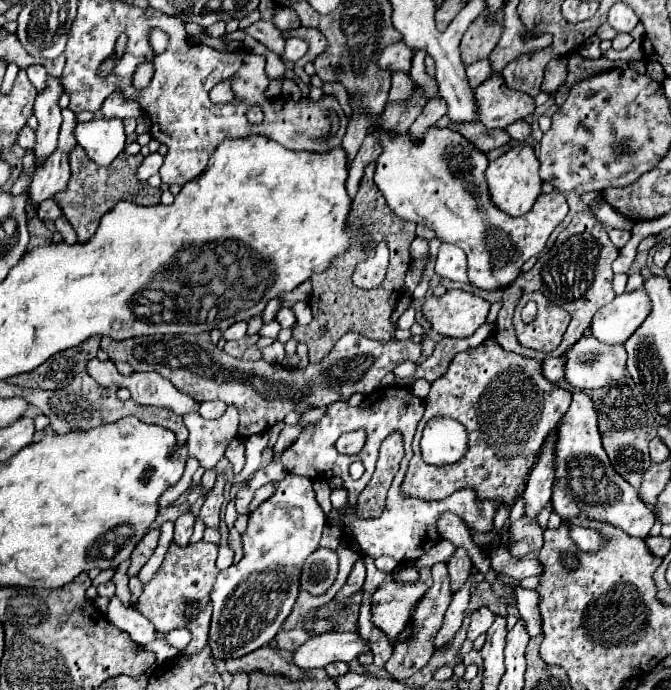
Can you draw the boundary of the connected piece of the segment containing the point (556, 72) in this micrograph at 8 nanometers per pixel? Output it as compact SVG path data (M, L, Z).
M560 57L560 59L554 59L546 65L546 71L544 71L544 83L542 83L542 91L548 91L548 93L554 93L558 89L558 85L566 79L566 57Z

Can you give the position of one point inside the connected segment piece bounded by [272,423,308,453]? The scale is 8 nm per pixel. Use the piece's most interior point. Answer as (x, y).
(290, 432)

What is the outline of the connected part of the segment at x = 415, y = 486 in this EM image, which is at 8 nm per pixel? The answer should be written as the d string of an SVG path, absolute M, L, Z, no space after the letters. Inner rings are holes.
M488 337L476 349L458 353L452 359L448 371L432 383L430 395L426 397L426 413L424 413L422 421L418 423L418 431L416 431L414 443L412 443L414 457L410 459L408 473L402 481L404 493L408 493L408 497L422 497L422 499L434 501L434 499L446 499L446 495L450 495L458 489L472 487L478 501L498 499L500 503L508 503L514 497L518 497L524 491L524 483L526 483L528 471L534 463L534 455L542 447L546 435L558 427L560 419L564 417L564 413L568 411L570 401L572 401L572 393L568 389L562 389L556 383L550 383L546 377L542 377L540 363L542 361L538 361L538 359L528 359L528 357L516 355L512 351L504 351L502 347L498 347L496 337ZM432 417L452 417L466 427L468 453L460 461L456 461L452 465L444 465L444 467L434 467L434 465L428 465L426 461L422 461L420 437L422 437L424 425Z

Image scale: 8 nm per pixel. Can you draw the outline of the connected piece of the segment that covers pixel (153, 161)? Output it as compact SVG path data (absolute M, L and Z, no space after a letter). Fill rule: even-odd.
M150 153L150 155L144 159L144 163L138 167L138 179L140 179L142 183L146 183L150 175L158 173L160 165L162 165L162 155L158 155L158 153Z

